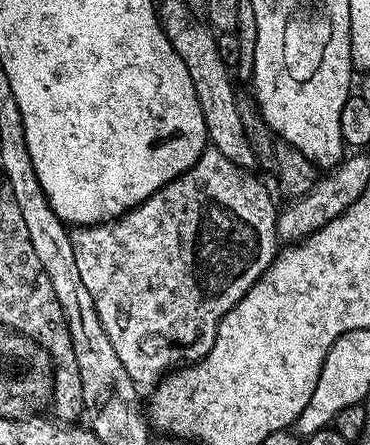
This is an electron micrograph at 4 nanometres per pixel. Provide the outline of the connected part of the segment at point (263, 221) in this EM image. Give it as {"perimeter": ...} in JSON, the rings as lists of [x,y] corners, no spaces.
{"perimeter":[[[206,148],[190,170],[156,190],[146,202],[139,203],[134,210],[128,210],[112,222],[99,222],[96,226],[82,226],[72,231],[75,268],[79,268],[79,280],[83,280],[83,288],[87,288],[87,292],[91,294],[95,312],[99,316],[99,324],[103,324],[103,332],[107,332],[107,340],[111,340],[111,345],[115,348],[115,356],[119,356],[123,368],[127,368],[127,376],[131,376],[133,382],[156,383],[166,372],[176,371],[188,363],[198,362],[203,356],[207,356],[207,352],[211,352],[215,344],[221,317],[257,283],[261,274],[273,263],[279,250],[277,237],[279,206],[278,203],[273,203],[268,188],[255,175],[256,173],[244,170],[243,167],[227,160],[223,152]]]}

